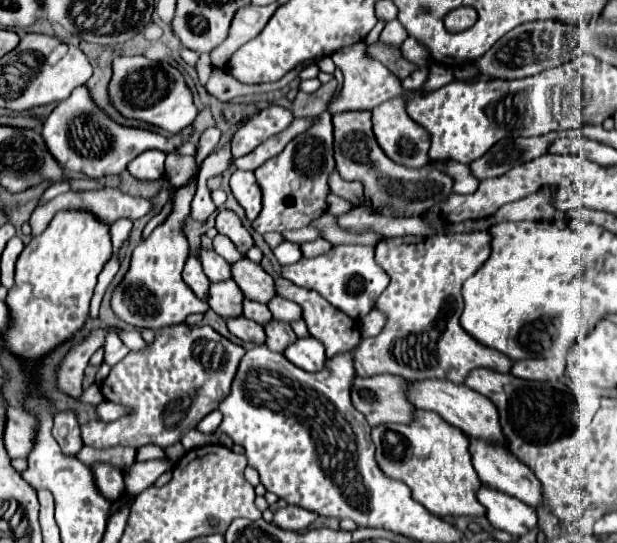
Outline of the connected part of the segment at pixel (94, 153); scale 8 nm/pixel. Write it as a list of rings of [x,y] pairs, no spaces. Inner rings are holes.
[[[79,85],[65,101],[61,101],[53,109],[53,113],[47,117],[41,133],[43,133],[43,139],[45,139],[51,155],[65,169],[79,171],[87,177],[97,179],[103,175],[123,173],[127,163],[147,149],[159,149],[165,153],[175,151],[175,147],[185,141],[185,137],[191,133],[191,129],[185,129],[181,135],[167,139],[165,135],[149,131],[149,129],[125,127],[125,125],[113,121],[99,105],[95,105],[87,85]]]

